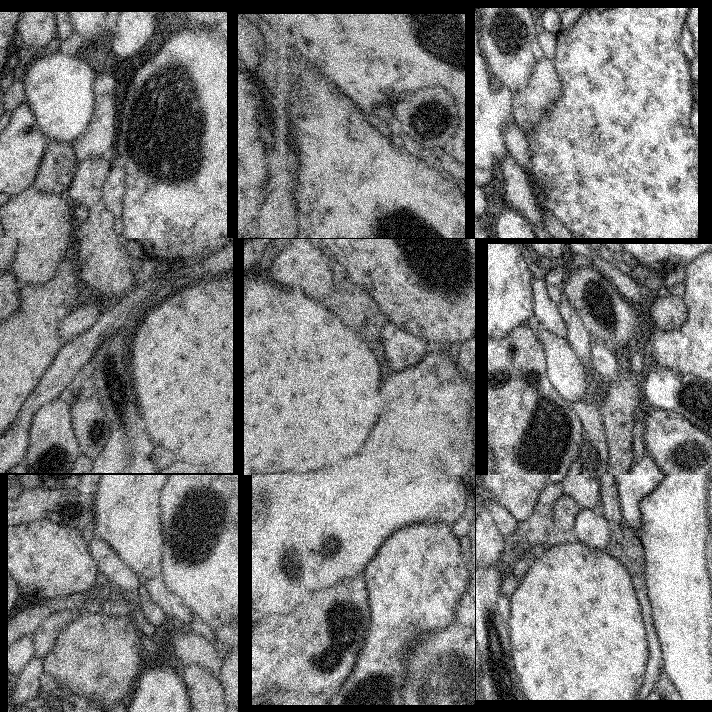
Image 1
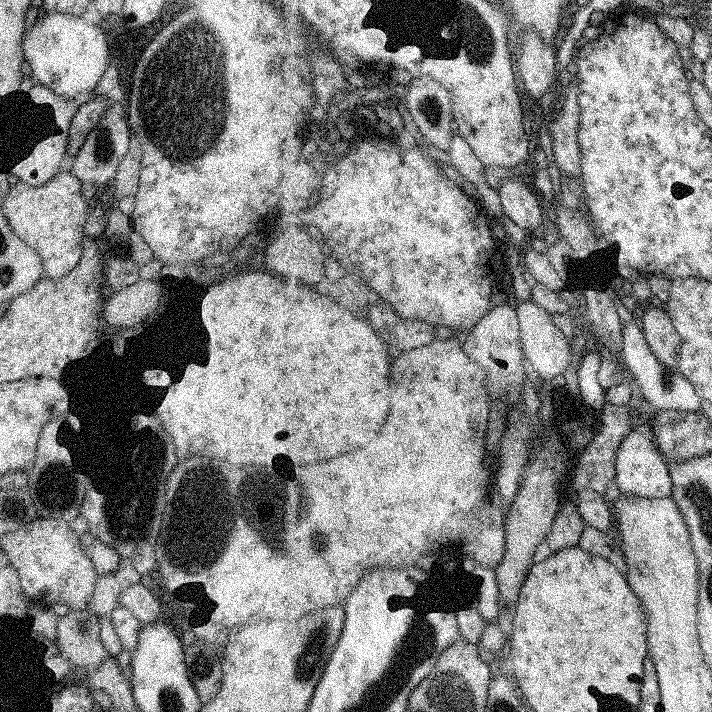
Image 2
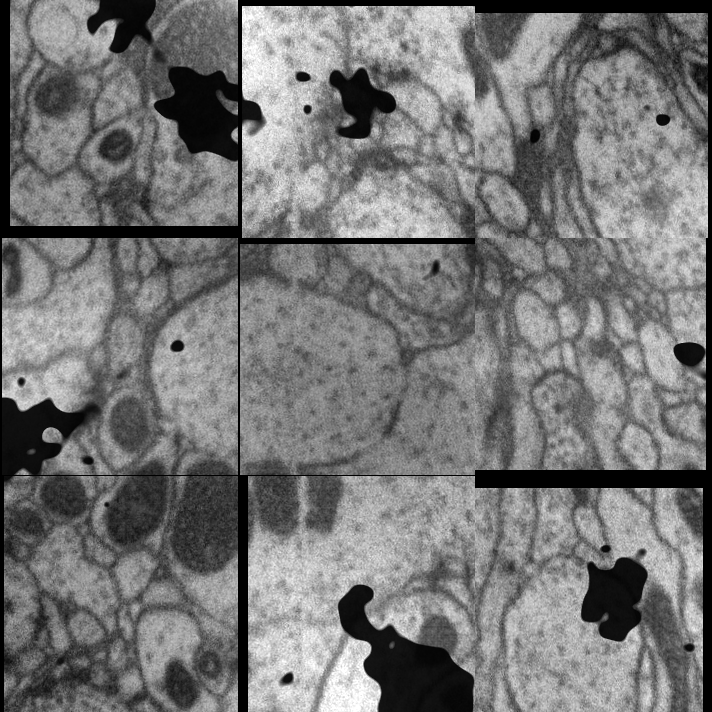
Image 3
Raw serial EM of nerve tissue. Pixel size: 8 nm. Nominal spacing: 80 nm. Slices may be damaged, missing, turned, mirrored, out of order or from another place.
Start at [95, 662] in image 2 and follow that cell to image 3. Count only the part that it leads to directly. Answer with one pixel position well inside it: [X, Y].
[85, 631]

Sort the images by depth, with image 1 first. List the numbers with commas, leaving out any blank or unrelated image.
1, 2, 3

